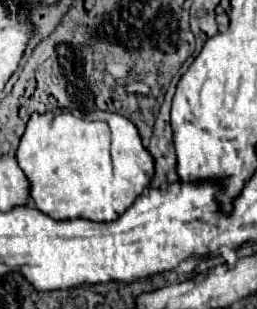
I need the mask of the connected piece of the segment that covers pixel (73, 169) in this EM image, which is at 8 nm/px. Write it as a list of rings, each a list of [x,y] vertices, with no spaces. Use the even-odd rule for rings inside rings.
[[[71,110],[33,114],[21,138],[17,162],[31,180],[31,198],[35,206],[55,220],[87,218],[93,222],[113,222],[145,192],[155,176],[153,154],[143,146],[137,126],[121,114],[107,114],[103,120],[83,120]]]

